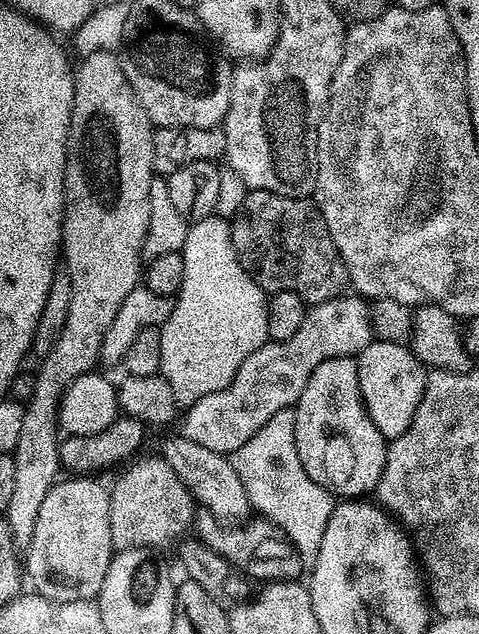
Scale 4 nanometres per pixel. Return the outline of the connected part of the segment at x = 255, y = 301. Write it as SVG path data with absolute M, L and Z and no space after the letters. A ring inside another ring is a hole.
M230 237L211 238L208 242L189 240L181 251L185 260L185 276L183 287L171 307L171 315L161 327L161 371L169 388L173 388L176 403L190 404L201 400L201 396L209 396L209 392L217 392L225 388L233 380L237 368L257 348L261 348L267 337L267 298L265 291L256 284L234 261L235 249L231 247ZM202 254L216 254L223 258L211 266L211 278L203 278Z

